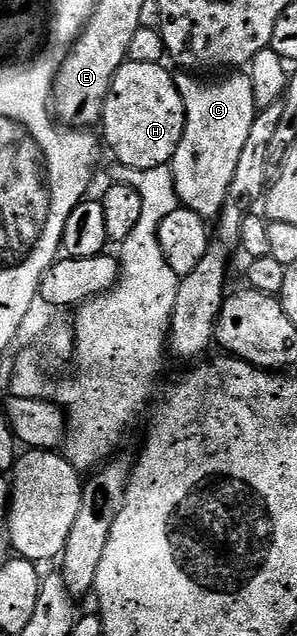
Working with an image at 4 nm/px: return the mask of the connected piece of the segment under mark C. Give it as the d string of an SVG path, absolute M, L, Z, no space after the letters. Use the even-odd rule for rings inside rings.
M231 73L228 74L231 75L228 79L219 79L216 83L202 83L191 75L194 74L175 75L175 84L185 105L187 124L181 137L181 145L177 145L177 153L171 158L169 166L175 178L175 188L179 194L180 204L205 220L215 221L218 220L225 205L229 187L233 185L233 175L237 173L237 163L241 161L241 149L245 149L249 129L253 129L257 108L250 74Z

